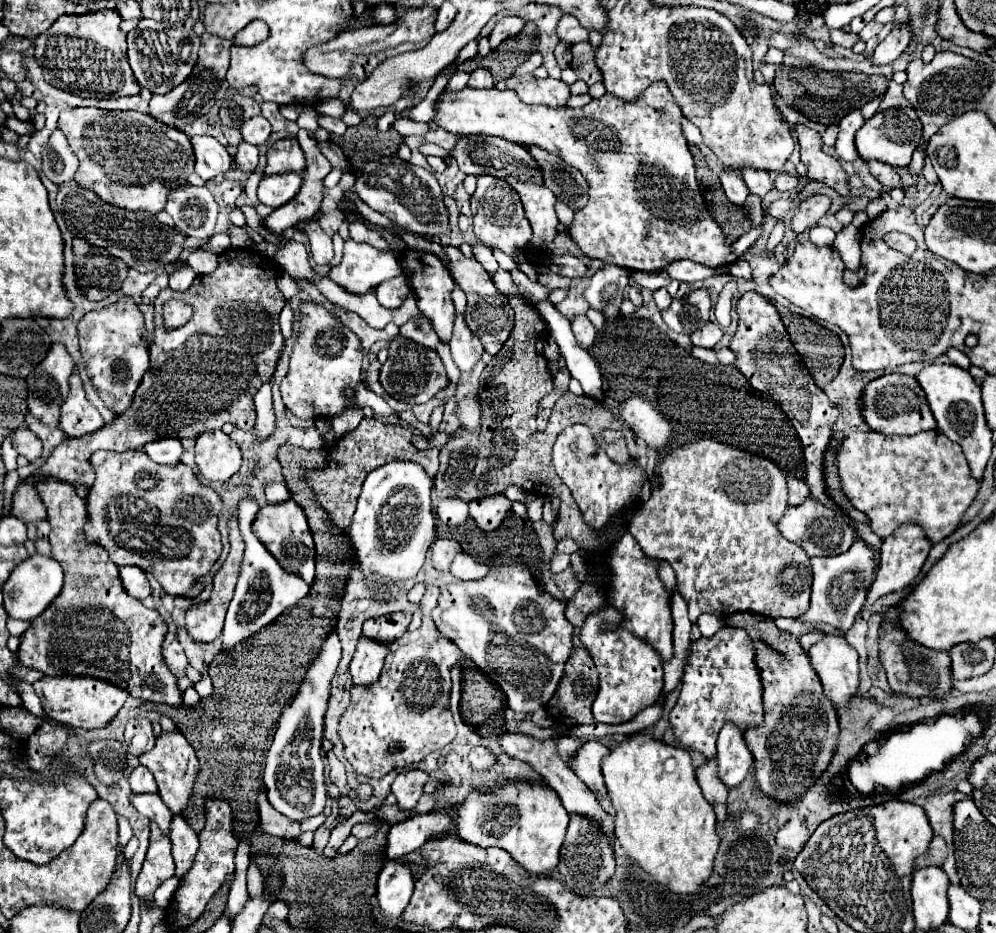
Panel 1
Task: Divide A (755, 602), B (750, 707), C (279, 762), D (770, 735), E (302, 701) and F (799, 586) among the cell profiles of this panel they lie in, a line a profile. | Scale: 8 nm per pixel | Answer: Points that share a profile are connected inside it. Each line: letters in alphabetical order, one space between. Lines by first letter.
A F
B
C E
D

